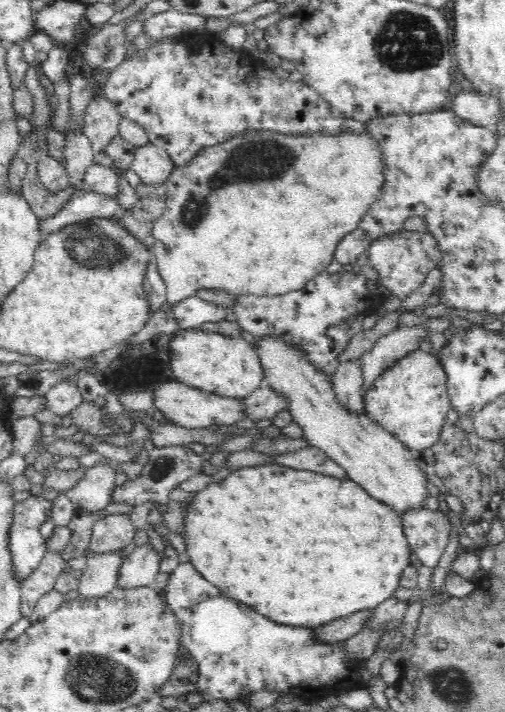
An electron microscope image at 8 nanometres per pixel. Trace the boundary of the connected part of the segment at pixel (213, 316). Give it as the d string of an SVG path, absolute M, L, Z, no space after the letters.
M196 294L188 295L173 306L173 325L179 329L194 329L204 323L218 322L226 318L226 309Z

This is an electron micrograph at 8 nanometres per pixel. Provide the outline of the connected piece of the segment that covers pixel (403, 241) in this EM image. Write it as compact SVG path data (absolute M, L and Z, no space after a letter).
M404 229L372 241L368 251L369 264L378 271L381 284L402 300L424 284L428 273L439 265L441 257L430 233L408 232Z

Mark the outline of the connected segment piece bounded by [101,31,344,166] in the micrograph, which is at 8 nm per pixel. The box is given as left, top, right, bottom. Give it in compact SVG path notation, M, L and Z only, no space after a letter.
M205 31L166 37L145 50L136 47L130 56L126 55L118 66L109 70L101 92L119 116L141 126L150 143L168 151L175 166L184 166L201 150L249 131L292 136L340 136L344 129L344 120L334 116L330 105L303 80L280 79L271 74L264 59L255 59L244 49L236 52L218 35Z

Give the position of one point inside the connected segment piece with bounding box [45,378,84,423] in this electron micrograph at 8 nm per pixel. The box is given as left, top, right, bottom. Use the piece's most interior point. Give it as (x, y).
(62, 399)

